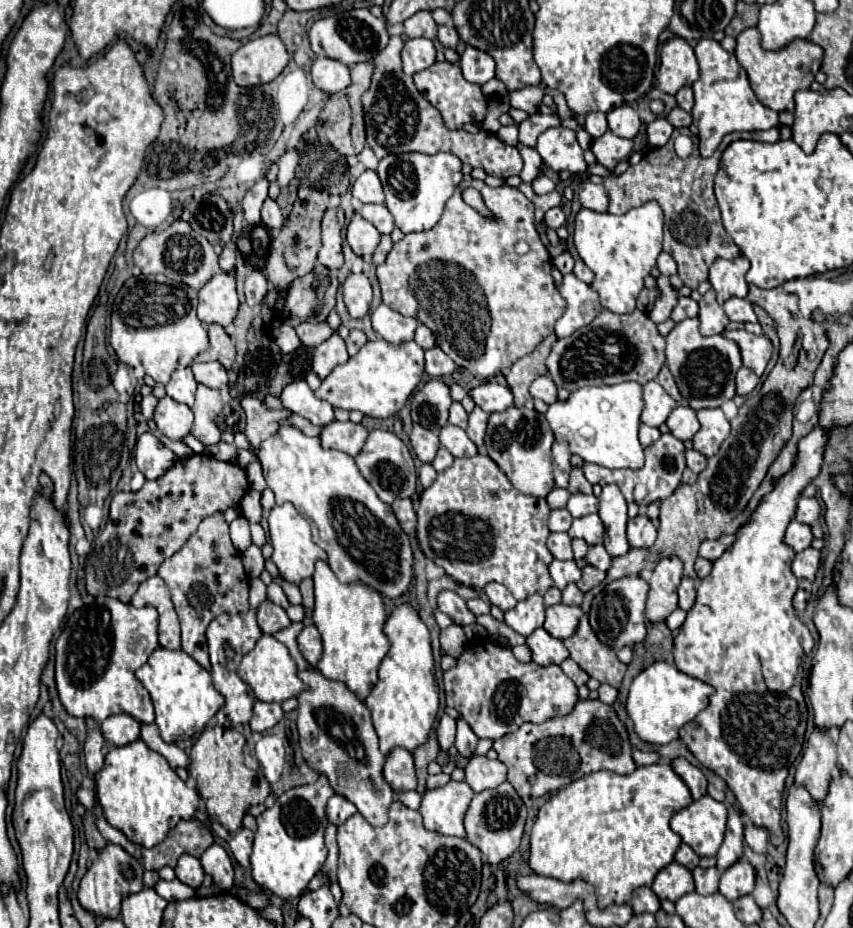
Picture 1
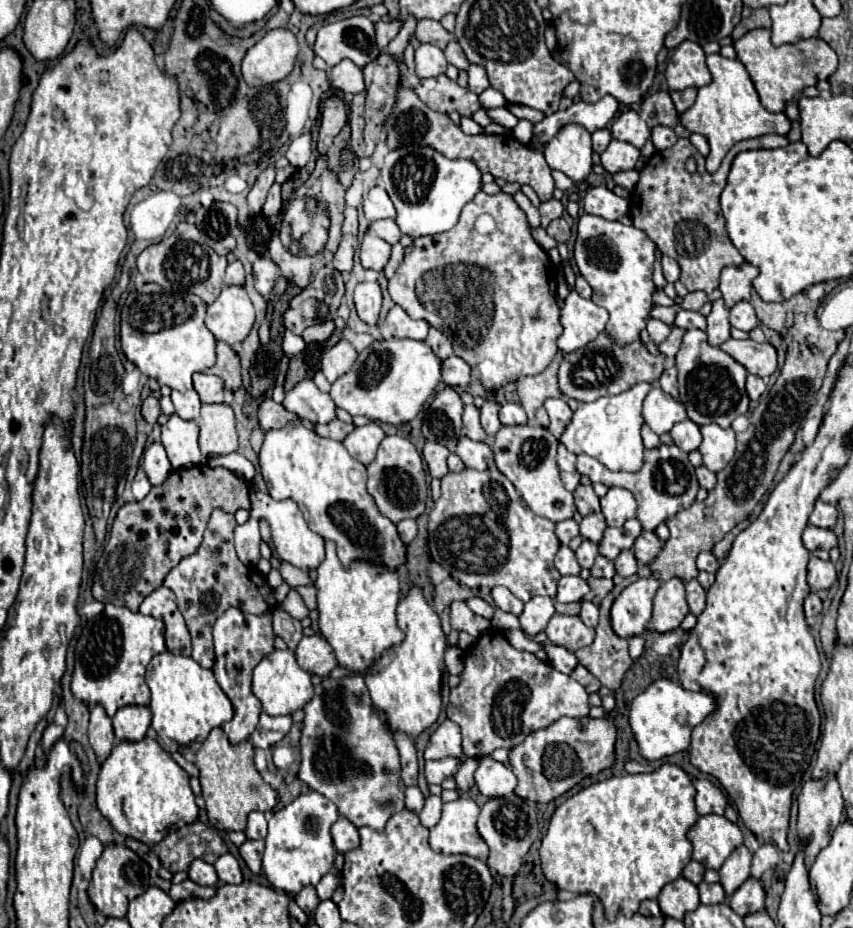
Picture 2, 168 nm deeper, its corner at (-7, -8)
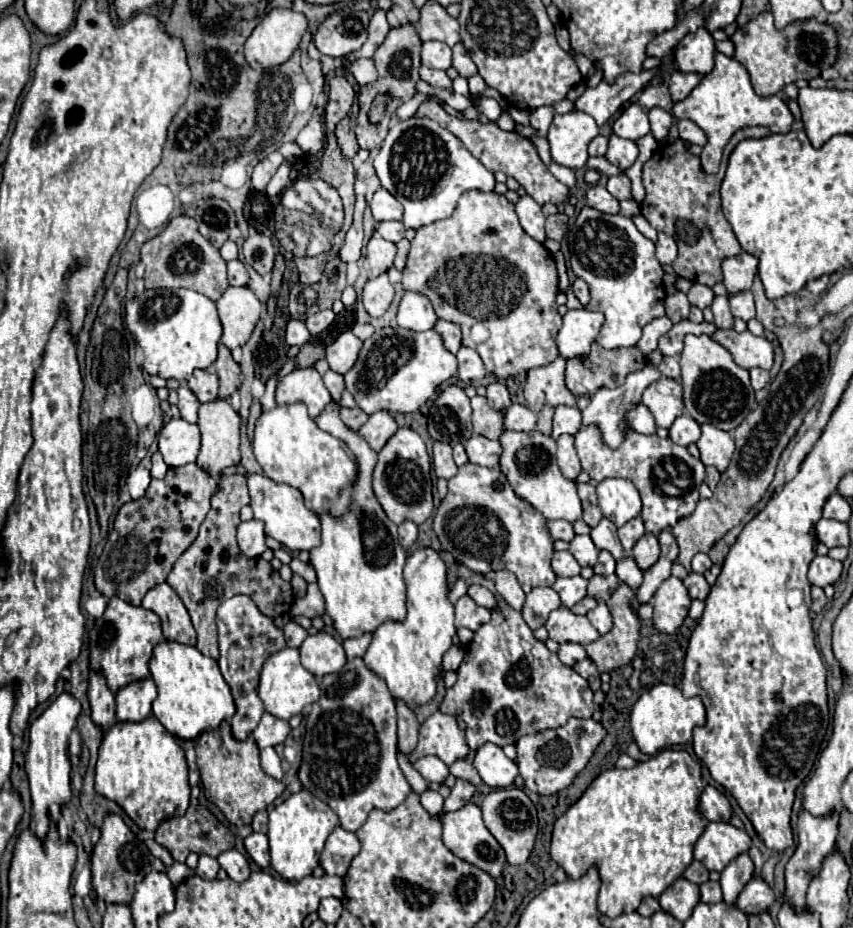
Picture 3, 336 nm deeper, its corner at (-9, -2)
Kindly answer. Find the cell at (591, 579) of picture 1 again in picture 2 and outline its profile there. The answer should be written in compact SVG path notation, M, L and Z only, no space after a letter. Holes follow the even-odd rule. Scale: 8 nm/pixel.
M589 578L587 580L591 586L591 592L587 596L587 600L591 600L593 604L599 604L611 590L613 590L613 580L597 580L597 578Z

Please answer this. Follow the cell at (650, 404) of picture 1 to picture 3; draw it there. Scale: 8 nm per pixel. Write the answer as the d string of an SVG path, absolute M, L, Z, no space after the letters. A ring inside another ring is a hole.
M661 378L653 382L645 392L641 402L649 408L659 428L671 428L673 420L685 412L683 406L683 390L671 378Z

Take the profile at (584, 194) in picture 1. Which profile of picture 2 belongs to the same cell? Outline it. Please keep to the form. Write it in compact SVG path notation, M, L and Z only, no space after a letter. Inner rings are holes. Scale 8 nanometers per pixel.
M597 186L587 190L583 198L583 208L587 214L595 214L605 220L619 220L629 212L629 202L609 192L605 186Z

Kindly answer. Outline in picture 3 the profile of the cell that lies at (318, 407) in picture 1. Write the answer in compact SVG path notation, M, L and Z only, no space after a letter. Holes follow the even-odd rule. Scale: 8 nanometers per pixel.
M315 368L293 370L277 386L277 404L303 402L309 408L309 416L317 418L331 402L331 396L323 384L323 378Z

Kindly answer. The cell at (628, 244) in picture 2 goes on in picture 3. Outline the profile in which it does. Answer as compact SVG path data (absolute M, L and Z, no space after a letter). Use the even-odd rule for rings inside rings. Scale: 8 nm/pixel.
M589 206L579 212L567 240L571 250L571 268L591 288L591 302L587 308L605 314L597 342L603 348L635 346L641 338L643 326L665 314L663 302L667 294L661 280L663 268L655 258L655 244L635 228L631 218L621 214L603 214Z

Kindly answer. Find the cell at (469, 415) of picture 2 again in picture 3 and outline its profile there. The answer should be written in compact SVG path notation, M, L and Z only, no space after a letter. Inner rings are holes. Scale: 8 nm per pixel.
M481 396L471 398L471 408L473 408L473 418L471 418L473 432L497 440L503 432L503 412L493 412L493 408L489 408L487 400Z

